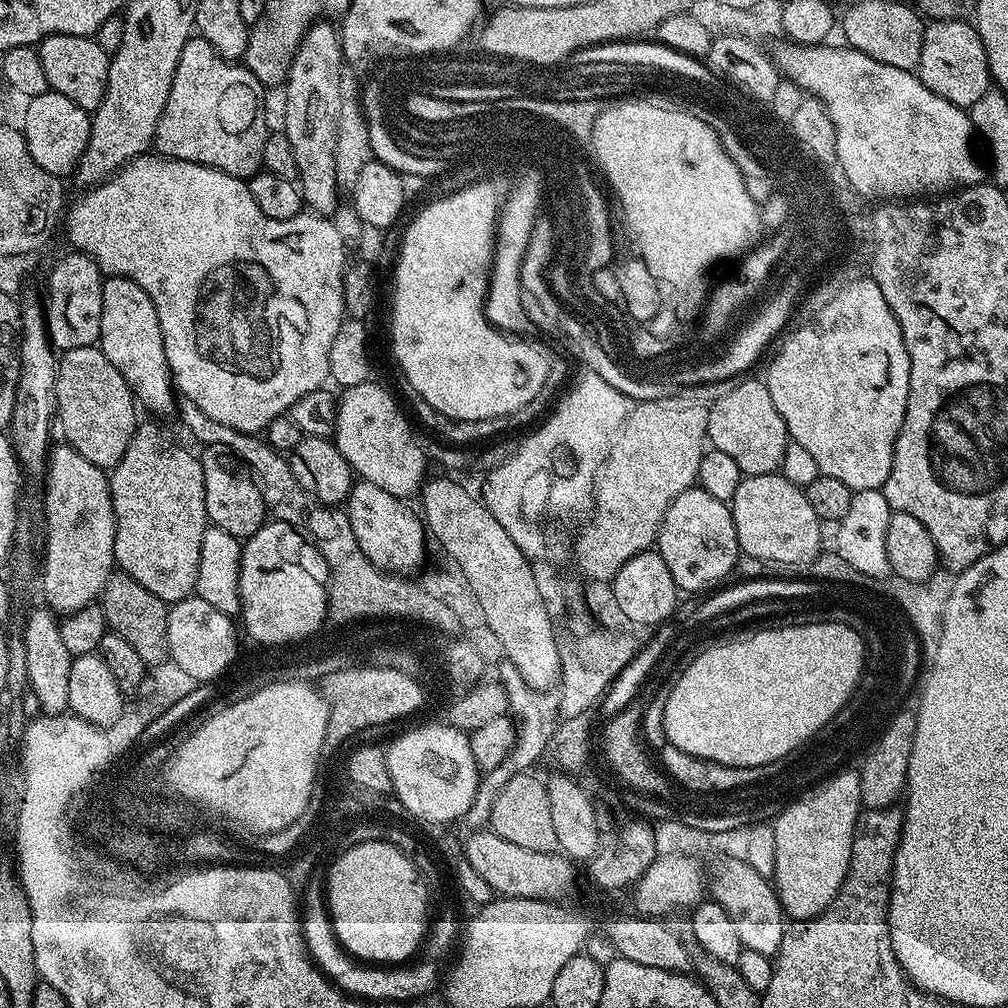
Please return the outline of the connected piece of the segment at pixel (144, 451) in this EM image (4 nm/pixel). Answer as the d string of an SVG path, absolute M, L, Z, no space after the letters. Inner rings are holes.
M137 423L136 433L130 438L130 446L126 446L126 454L122 454L116 467L111 469L108 489L112 495L116 519L115 567L134 578L134 582L142 582L150 594L169 606L193 595L198 578L198 558L202 558L202 534L206 534L210 527L200 456L175 444L158 425Z

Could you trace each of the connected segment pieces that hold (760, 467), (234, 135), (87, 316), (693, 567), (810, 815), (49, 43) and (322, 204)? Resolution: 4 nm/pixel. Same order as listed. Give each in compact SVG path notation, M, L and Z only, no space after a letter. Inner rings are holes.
M763 379L744 380L724 392L716 401L711 401L708 410L707 443L713 448L722 450L729 458L738 462L738 470L744 476L770 474L779 469L782 454L786 454L790 437L782 414L770 398L770 390Z
M198 34L193 35L182 50L182 58L178 58L174 82L170 86L162 118L158 118L155 151L172 160L210 166L247 181L264 168L262 150L270 134L270 128L264 121L264 108L260 105L260 91L262 85L249 68L235 60L222 58L222 54L218 54L218 50L214 50L214 46L206 42L206 38Z
M72 250L69 253L69 256L62 257L52 268L52 274L48 278L48 304L46 300L48 339L51 340L53 349L61 353L93 347L99 341L102 326L102 286L105 277L100 267L85 252Z
M698 486L687 488L670 502L660 523L655 547L681 593L700 592L703 588L716 586L711 584L733 575L736 562L742 555L731 507Z
M856 770L839 772L825 779L815 790L793 799L789 808L781 807L772 824L774 866L771 879L785 917L792 920L808 920L824 912L838 894L850 866L856 822L862 811L860 774Z
M54 34L41 40L38 45L42 70L51 91L66 94L70 102L82 106L88 113L96 111L102 102L108 81L108 61L110 54L91 36L74 34Z
M317 22L305 32L300 45L292 53L292 65L288 67L288 79L282 85L284 91L284 128L282 134L294 150L298 162L298 187L304 203L313 213L332 214L341 203L342 189L336 177L335 134L338 114L346 96L340 71L346 67L344 49L340 47L340 33L332 22Z

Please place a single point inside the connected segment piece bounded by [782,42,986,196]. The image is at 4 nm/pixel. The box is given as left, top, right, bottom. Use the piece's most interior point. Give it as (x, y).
(892, 135)

